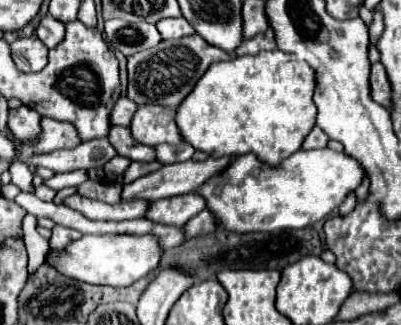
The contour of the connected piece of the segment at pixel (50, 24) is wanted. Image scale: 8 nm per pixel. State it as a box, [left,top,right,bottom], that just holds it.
[36,16,64,48]

